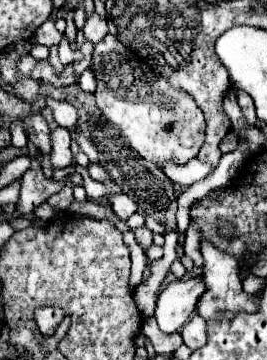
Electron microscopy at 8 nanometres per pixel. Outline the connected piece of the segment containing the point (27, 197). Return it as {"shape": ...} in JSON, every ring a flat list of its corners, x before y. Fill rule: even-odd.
{"shape":[[37,157,31,159,31,167,21,177,21,197,17,203,17,211,21,211,23,215,33,213,35,207,39,207,43,201,47,201,51,195,57,193,55,191,59,187,57,183,61,183,61,181,45,179,45,175,41,173,41,163]]}

